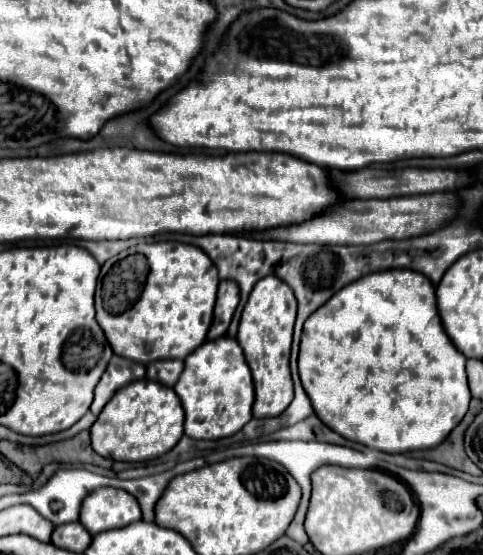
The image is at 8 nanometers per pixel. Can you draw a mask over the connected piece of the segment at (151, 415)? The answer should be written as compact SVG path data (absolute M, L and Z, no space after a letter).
M144 378L120 388L104 406L90 428L92 448L104 458L144 462L170 452L184 436L182 426L184 410L176 392L168 386L160 386L160 382L148 382L148 378Z

